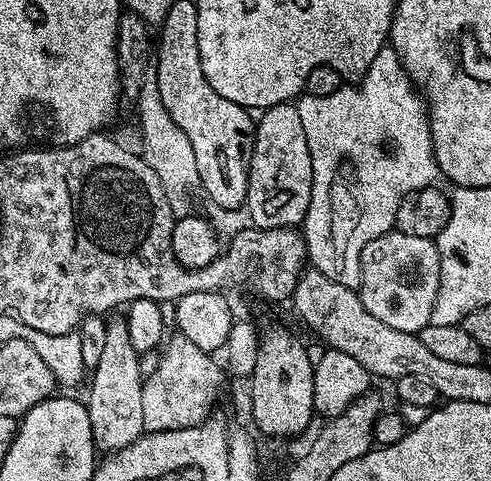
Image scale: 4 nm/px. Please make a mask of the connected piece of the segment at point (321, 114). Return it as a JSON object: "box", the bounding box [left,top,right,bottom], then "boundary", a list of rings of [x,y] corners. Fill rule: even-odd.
{"box":[296,44,440,290],"boundary":[[[387,44],[380,52],[376,52],[376,60],[372,60],[372,66],[365,70],[359,86],[343,84],[330,96],[303,93],[296,102],[300,121],[304,123],[304,136],[308,136],[308,152],[312,156],[312,196],[304,223],[308,262],[313,269],[324,272],[324,276],[336,280],[336,284],[344,284],[350,290],[357,290],[362,283],[360,256],[366,245],[395,229],[394,217],[398,214],[402,197],[405,194],[413,195],[425,186],[433,186],[440,178],[429,113],[423,116],[422,126],[410,126],[410,146],[397,144],[398,154],[392,160],[370,158],[370,144],[374,146],[372,150],[376,150],[378,141],[386,140],[391,135],[382,126],[382,110],[398,110],[396,102],[388,102],[390,98],[384,94],[406,94],[406,86],[410,82],[398,53]],[[344,156],[356,158],[360,164],[360,158],[368,158],[368,184],[364,184],[364,192],[368,196],[368,188],[372,188],[372,200],[354,196],[328,196],[330,178]],[[368,202],[372,202],[372,212],[368,212]],[[362,214],[372,214],[370,234],[364,234],[366,228],[360,228],[360,232],[354,228],[360,226]]]}

